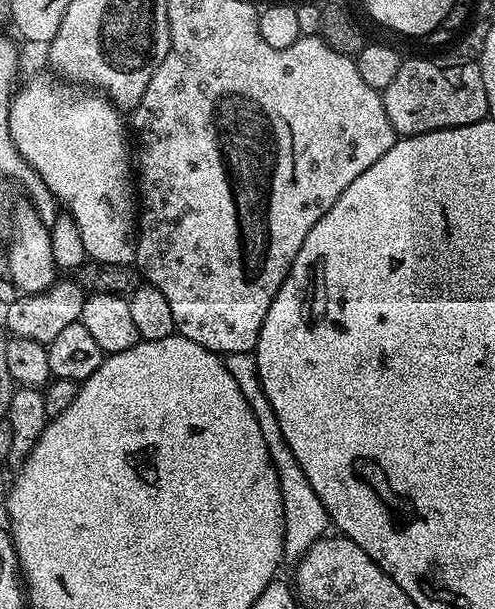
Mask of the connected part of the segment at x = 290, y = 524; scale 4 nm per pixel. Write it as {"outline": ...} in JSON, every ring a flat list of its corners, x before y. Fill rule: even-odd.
{"outline":[[253,351,231,353,224,356,225,368,231,377,235,377,235,385,239,385,239,393,243,393,247,405,251,405,251,413,255,413,255,421,259,421,259,430,263,433,263,441,267,441,267,449,271,453,271,461,279,477,279,493,283,497,285,510,285,553,284,558,296,565,305,558,307,549,316,539,326,538,331,527,331,520,323,501,319,501,319,493,311,489,311,481,307,481,307,473,295,461,295,453,287,445,283,437,283,429,279,429,279,421,275,417,275,409,271,409,271,401,267,401,267,393,263,393,263,385,259,381,257,356]]}

